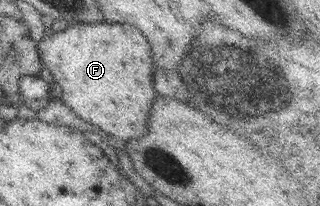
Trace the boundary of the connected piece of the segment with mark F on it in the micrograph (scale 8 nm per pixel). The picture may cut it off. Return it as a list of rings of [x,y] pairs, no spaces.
[[[70,23],[66,29],[43,36],[36,49],[40,62],[61,88],[61,101],[77,117],[109,136],[137,139],[147,133],[147,115],[156,92],[151,79],[155,69],[146,38],[135,26],[123,23]]]

